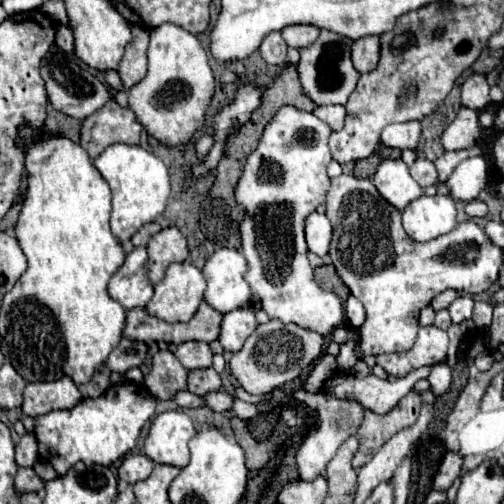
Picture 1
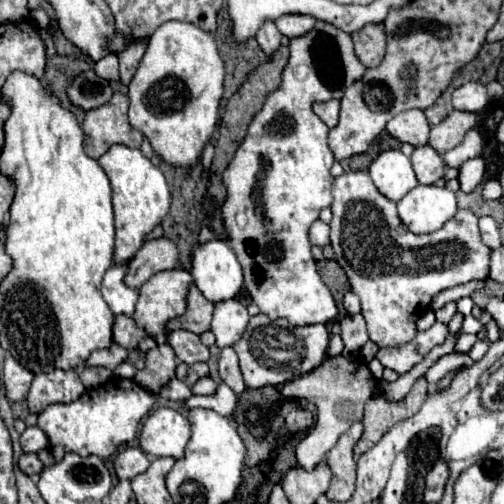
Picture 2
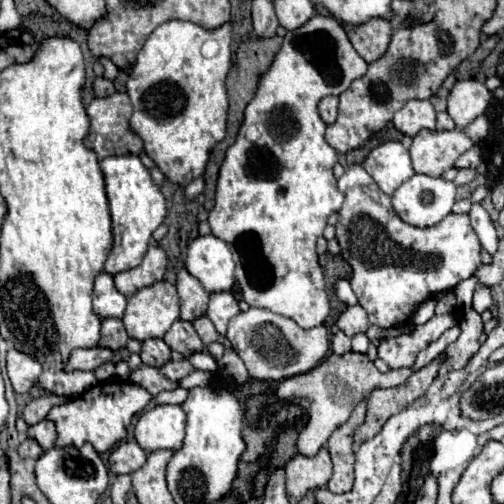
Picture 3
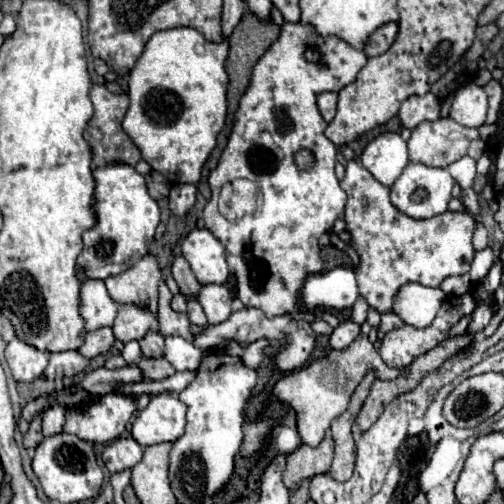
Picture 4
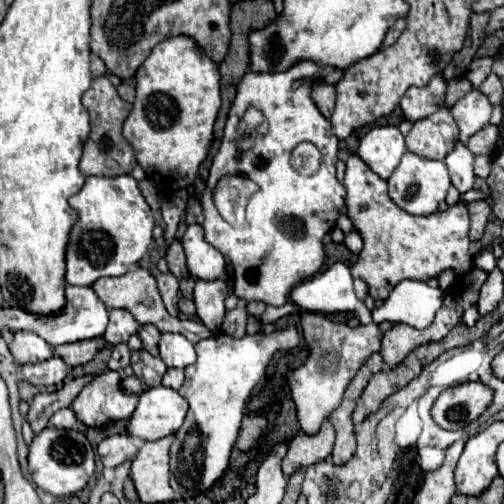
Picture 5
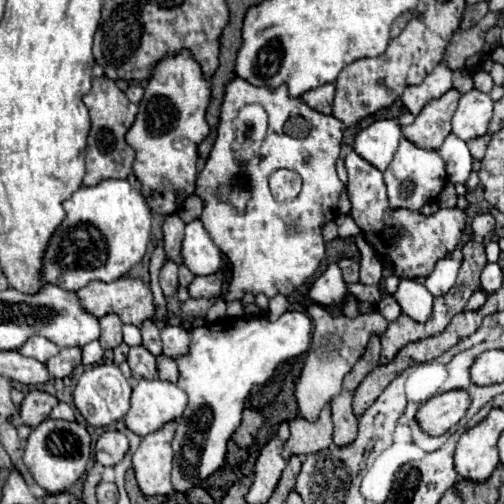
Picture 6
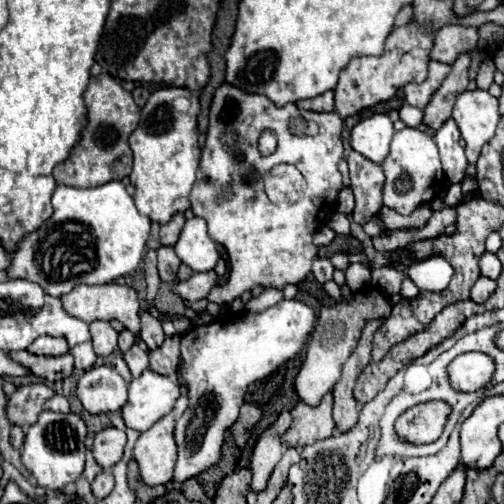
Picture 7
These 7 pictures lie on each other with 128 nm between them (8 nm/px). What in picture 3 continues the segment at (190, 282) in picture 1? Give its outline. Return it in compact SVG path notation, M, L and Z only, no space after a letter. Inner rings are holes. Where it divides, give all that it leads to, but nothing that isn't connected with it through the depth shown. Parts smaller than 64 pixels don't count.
M142 288L130 296L122 322L128 336L144 342L148 338L164 338L168 328L174 324L172 312L176 312L176 300L144 300Z

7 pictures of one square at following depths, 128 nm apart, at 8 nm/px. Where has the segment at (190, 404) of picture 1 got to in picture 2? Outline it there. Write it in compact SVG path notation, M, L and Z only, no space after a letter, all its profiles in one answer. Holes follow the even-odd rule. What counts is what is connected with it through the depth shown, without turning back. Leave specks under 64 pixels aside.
M172 378L172 380L162 388L160 396L168 398L168 400L182 400L182 402L184 402L184 400L188 400L188 398L192 396L192 392L190 392L190 388L188 388L184 382Z

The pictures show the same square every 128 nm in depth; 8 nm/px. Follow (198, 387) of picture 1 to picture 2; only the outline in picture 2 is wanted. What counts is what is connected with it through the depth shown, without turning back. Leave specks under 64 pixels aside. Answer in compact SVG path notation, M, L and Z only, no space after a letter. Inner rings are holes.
M180 362L178 368L176 368L176 378L182 380L184 384L188 384L190 388L200 378L206 378L206 376L208 376L208 364L204 364L204 362L198 362L198 364L184 364L184 362Z

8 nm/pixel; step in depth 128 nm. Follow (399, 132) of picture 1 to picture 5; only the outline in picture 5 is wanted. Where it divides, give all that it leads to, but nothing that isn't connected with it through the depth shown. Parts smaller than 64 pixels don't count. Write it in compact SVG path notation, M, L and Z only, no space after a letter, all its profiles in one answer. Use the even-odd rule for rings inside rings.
M436 74L428 86L408 88L408 92L400 102L406 120L416 122L424 116L430 116L432 112L438 112L444 106L444 92L446 92L446 82L442 74Z

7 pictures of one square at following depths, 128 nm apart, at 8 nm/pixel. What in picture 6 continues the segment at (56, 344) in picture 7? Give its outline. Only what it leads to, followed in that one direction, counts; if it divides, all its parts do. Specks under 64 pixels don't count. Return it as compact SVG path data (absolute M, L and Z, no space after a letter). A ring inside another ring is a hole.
M30 336L18 348L18 352L22 356L30 356L30 358L36 358L40 362L48 362L52 356L56 356L60 352L60 348L56 344L52 344L50 340L44 340L44 336Z

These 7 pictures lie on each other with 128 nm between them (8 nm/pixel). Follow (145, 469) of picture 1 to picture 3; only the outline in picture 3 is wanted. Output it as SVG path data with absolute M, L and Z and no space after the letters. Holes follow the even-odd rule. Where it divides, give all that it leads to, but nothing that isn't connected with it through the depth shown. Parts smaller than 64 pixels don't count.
M122 442L116 450L112 450L108 464L114 474L132 474L142 468L146 460L146 452L136 442Z

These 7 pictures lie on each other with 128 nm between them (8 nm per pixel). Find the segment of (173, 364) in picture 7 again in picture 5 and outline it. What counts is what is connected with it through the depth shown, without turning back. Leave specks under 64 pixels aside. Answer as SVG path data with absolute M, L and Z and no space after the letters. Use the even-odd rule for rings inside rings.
M168 368L168 372L166 372L164 378L162 378L162 384L168 386L168 388L178 390L178 388L184 384L184 372L178 370L178 368Z

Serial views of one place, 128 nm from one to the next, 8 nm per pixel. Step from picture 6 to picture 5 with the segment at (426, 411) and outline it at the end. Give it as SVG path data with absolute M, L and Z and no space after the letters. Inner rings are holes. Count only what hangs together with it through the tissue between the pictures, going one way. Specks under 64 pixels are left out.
M464 382L440 394L432 408L432 418L446 430L462 430L474 422L488 404L492 404L492 388L478 382Z

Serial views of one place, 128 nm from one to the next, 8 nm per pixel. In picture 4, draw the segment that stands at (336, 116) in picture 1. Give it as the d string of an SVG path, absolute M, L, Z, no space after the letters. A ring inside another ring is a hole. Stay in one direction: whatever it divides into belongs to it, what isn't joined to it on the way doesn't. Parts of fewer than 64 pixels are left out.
M324 92L318 96L318 108L320 108L320 114L326 122L332 122L332 118L336 114L336 104L338 104L336 92Z

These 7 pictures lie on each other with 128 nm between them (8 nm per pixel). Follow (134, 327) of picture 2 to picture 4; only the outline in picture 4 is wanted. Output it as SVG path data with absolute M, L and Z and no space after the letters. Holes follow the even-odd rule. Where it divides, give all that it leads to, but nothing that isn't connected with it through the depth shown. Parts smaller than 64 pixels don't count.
M98 328L96 332L86 332L84 334L84 344L78 348L78 352L86 358L96 358L98 354L108 352L116 342L116 336L112 328Z

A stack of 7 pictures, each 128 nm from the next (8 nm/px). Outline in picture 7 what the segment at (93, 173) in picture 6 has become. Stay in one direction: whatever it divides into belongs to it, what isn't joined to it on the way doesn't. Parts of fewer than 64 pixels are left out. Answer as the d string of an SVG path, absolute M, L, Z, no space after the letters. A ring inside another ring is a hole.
M110 74L94 76L84 92L84 102L88 106L88 126L82 132L80 144L72 150L70 158L56 166L54 176L58 184L74 188L92 188L106 184L108 180L122 180L132 172L132 150L128 146L128 136L140 122L140 108L134 104L132 94L126 92L116 78Z

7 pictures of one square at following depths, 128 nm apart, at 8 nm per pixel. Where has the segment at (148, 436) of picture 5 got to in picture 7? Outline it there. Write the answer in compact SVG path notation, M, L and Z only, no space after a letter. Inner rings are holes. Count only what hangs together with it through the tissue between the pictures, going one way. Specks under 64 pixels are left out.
M144 370L130 382L128 402L122 408L122 418L128 428L138 432L150 430L160 418L172 412L180 398L180 388L168 376Z

